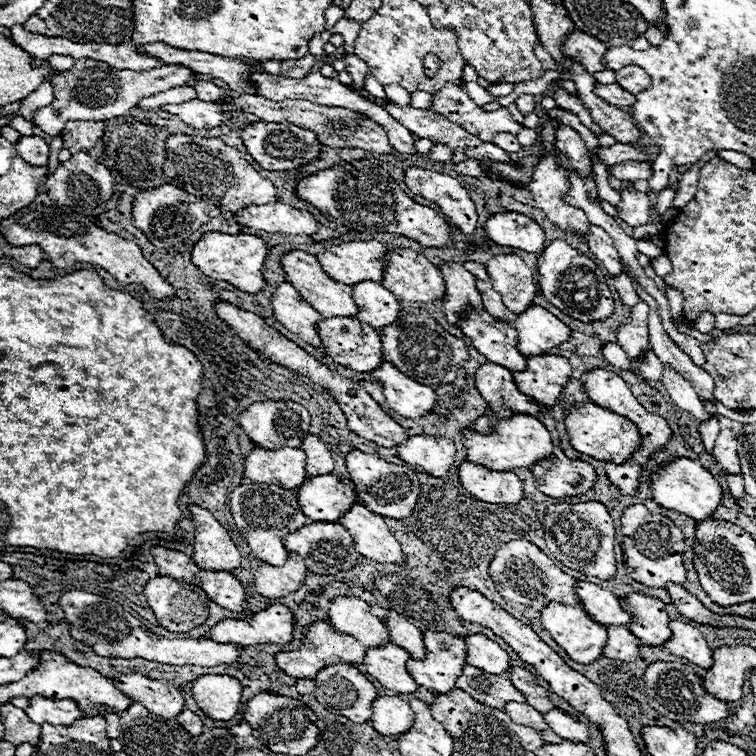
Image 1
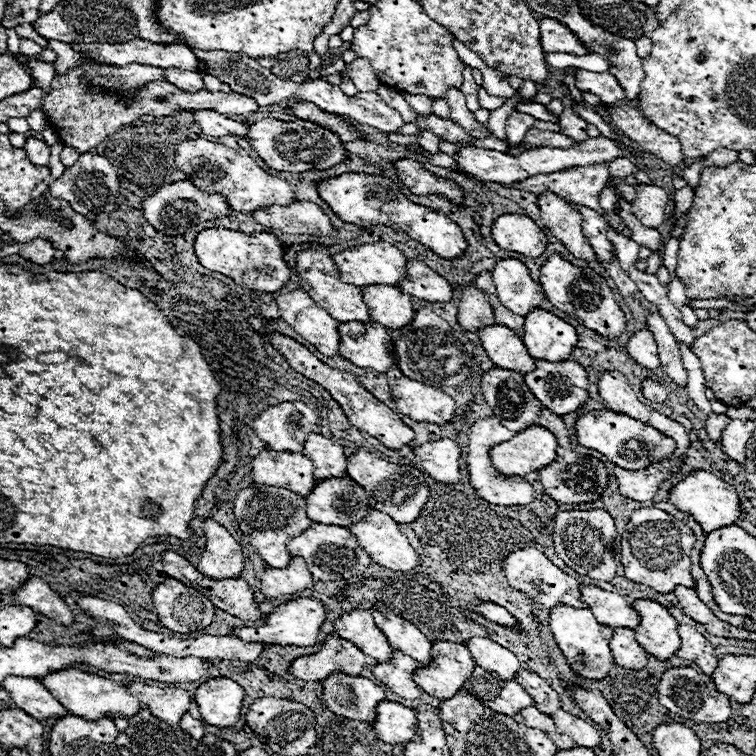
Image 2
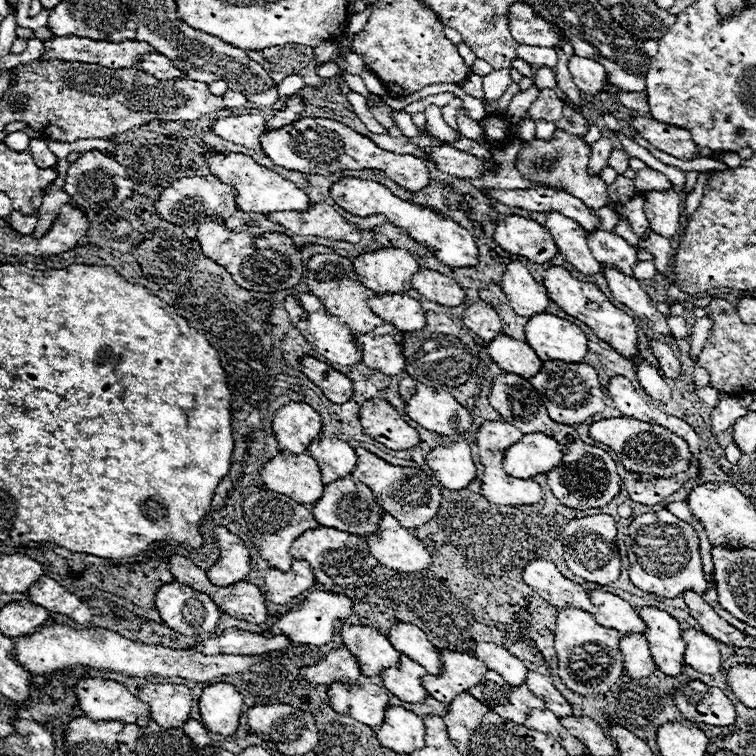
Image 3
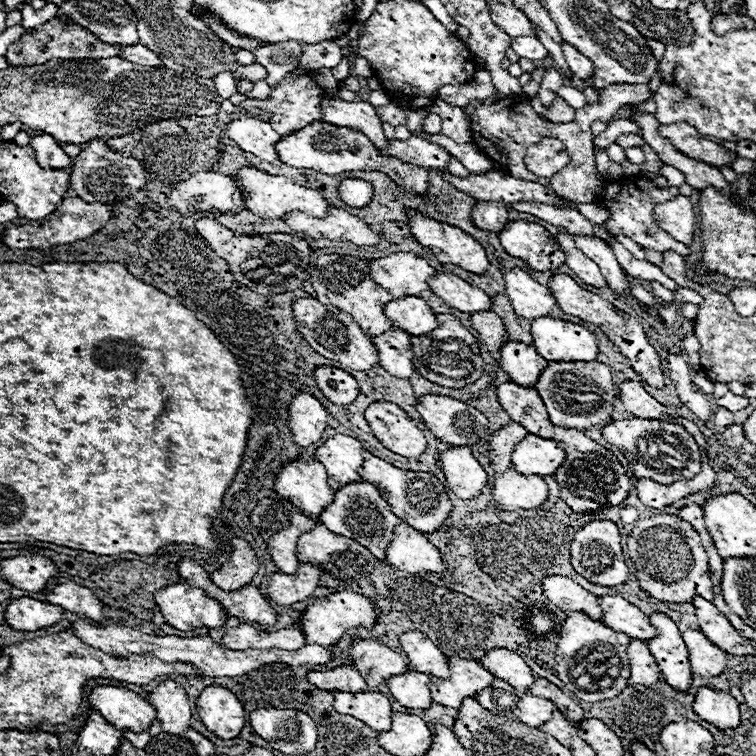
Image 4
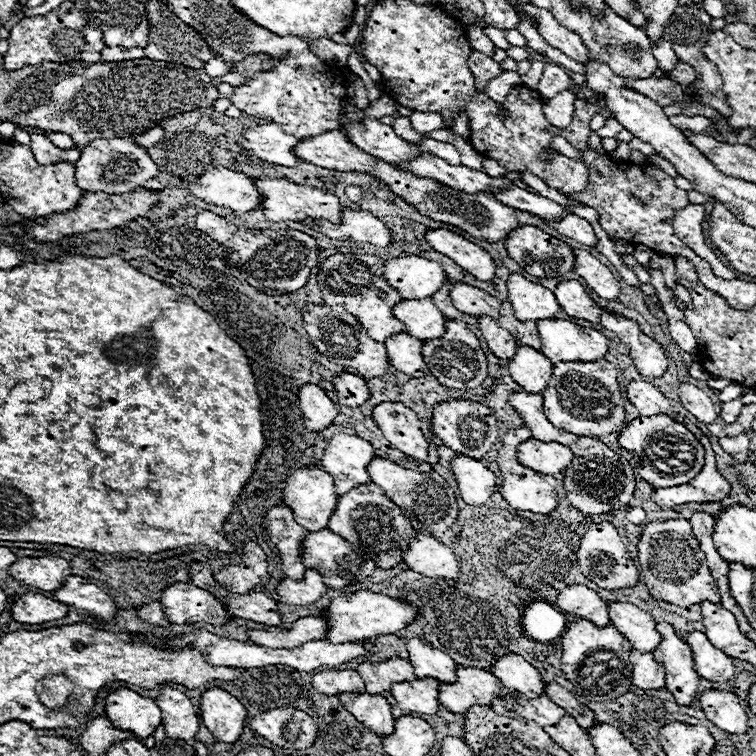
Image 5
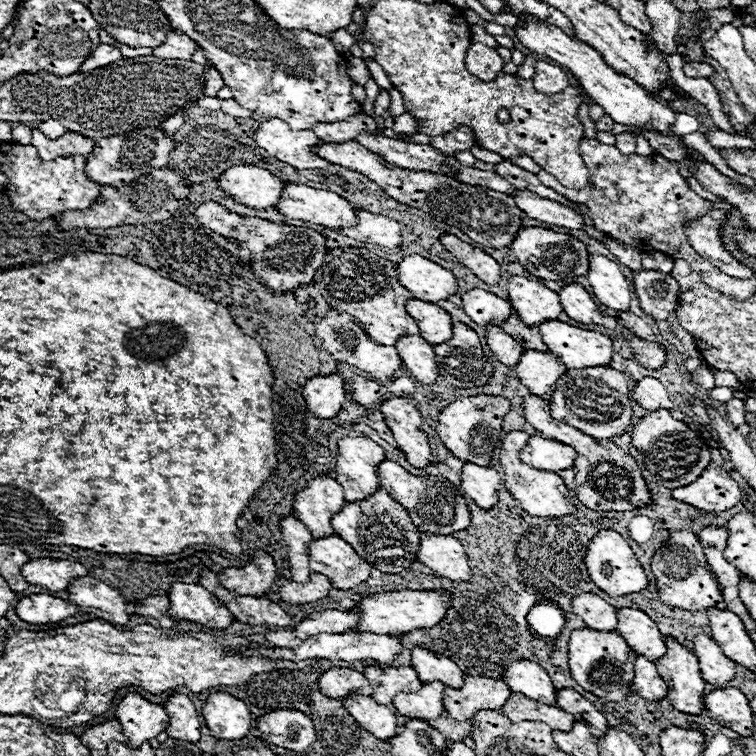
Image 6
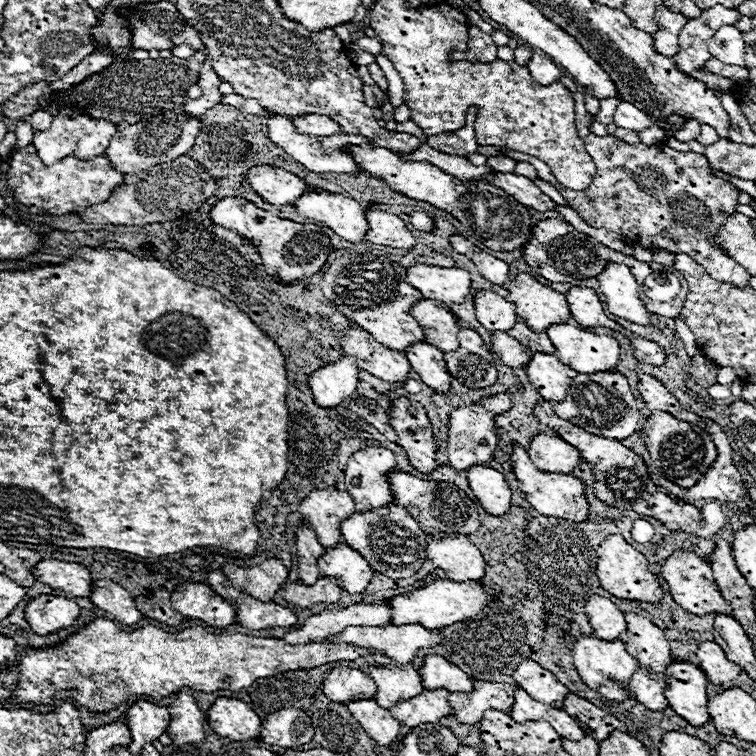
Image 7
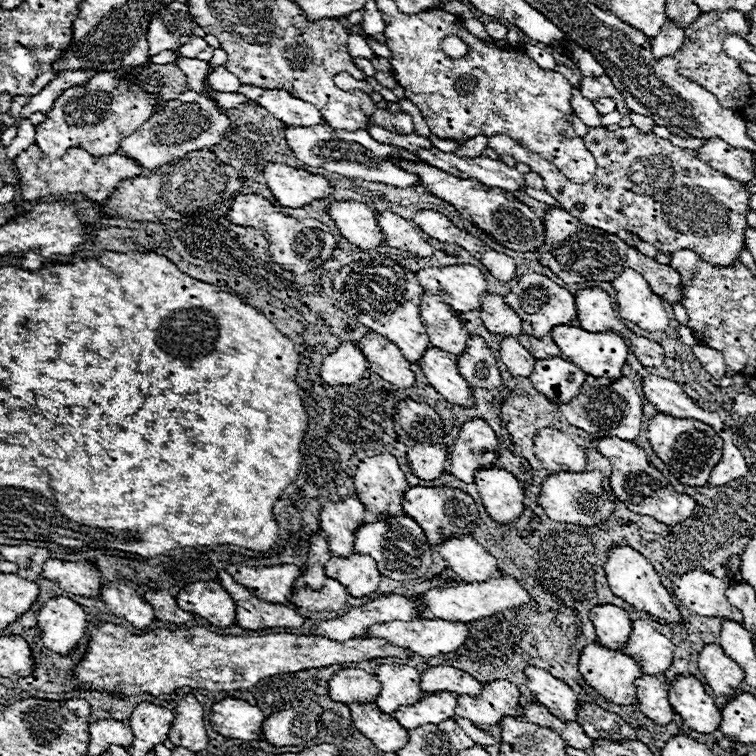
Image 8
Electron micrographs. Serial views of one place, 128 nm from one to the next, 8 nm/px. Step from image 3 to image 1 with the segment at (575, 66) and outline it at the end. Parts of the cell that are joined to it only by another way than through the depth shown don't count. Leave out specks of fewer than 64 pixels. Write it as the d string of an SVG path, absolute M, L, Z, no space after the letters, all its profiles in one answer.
M598 84L598 96L602 100L606 100L608 104L614 104L618 108L626 108L626 106L632 106L636 102L636 96L626 92L624 88L620 88L618 84Z

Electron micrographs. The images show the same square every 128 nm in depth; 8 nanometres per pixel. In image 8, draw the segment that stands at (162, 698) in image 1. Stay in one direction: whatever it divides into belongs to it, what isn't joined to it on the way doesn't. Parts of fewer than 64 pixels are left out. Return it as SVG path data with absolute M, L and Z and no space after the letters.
M186 694L174 708L174 722L170 726L168 738L176 746L190 748L190 752L200 752L208 746L204 710L192 694Z

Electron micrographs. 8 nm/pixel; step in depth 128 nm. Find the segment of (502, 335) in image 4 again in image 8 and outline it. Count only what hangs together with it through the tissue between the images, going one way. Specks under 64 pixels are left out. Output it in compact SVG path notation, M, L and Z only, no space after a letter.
M504 336L498 352L512 376L530 376L534 372L536 358L524 346L520 346L514 336Z

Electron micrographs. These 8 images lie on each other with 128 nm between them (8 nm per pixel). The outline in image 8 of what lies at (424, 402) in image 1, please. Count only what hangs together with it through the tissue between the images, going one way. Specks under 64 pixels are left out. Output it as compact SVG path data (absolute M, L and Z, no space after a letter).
M480 418L466 420L450 452L450 474L462 482L472 482L474 472L494 466L498 460L498 438Z

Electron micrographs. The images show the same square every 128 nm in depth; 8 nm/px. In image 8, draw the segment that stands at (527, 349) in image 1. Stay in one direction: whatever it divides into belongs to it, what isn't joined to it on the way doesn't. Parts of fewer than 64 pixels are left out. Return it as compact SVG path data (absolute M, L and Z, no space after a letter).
M568 324L562 328L554 328L550 332L550 336L558 344L560 356L566 358L568 362L576 364L582 372L586 372L590 376L598 376L598 378L610 378L610 380L618 380L618 376L622 376L622 366L628 356L628 346L626 346L624 338L620 338L612 332L588 332L578 326L568 326Z

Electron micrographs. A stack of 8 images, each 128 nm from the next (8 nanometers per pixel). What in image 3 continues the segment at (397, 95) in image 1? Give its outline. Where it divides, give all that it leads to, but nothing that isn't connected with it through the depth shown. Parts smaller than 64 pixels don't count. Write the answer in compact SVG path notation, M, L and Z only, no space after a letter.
M430 104L426 110L424 110L424 114L426 114L426 128L428 128L428 132L432 134L432 136L436 136L436 138L440 138L440 140L446 140L448 144L452 144L452 142L456 142L456 140L460 140L462 138L462 134L458 132L458 130L452 130L444 120L442 120L442 114L440 114L440 108L438 106L434 106L434 104Z

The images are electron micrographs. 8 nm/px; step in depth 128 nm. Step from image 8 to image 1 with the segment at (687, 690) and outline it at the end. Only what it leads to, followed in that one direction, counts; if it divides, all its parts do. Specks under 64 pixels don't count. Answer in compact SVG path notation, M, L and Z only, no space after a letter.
M636 592L622 598L622 606L632 616L628 624L630 632L636 638L640 638L642 644L660 646L670 638L670 628L668 628L670 618L666 614L666 604L662 600Z

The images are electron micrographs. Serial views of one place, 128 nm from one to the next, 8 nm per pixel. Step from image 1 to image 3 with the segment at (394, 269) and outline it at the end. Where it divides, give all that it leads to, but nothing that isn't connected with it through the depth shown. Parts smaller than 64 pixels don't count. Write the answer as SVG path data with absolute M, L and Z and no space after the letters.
M420 268L412 278L412 288L422 294L430 302L438 302L442 306L460 306L464 302L464 290L440 272Z

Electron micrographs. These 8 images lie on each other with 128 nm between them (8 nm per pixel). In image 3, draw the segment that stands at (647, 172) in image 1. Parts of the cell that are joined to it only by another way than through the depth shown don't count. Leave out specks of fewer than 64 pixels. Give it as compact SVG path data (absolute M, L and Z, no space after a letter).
M614 150L608 160L608 166L612 166L618 174L624 174L628 170L628 160L630 160L628 154L624 154L622 150Z

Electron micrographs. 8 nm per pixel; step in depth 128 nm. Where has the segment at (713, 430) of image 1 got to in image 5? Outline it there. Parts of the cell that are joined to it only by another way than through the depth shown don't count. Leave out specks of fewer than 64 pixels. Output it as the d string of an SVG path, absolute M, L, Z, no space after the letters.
M740 398L722 404L722 408L720 408L720 418L722 418L726 424L732 424L732 422L736 420L736 416L740 414L740 408L742 408L742 406L744 406L744 404L740 402Z

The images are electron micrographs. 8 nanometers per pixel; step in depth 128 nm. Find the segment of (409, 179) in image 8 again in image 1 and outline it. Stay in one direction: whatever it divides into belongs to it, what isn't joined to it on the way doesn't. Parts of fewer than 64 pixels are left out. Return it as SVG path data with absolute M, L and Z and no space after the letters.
M192 100L192 102L180 102L180 104L170 104L170 106L162 106L160 110L170 112L174 116L178 116L184 124L192 126L192 128L216 128L222 124L222 112L216 104L210 102L202 102L202 100Z

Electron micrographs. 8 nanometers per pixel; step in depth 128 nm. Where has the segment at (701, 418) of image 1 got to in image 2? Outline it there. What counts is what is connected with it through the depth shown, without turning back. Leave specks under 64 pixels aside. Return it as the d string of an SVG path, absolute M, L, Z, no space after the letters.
M650 314L648 316L648 328L652 330L656 344L658 344L658 352L660 352L660 368L662 372L680 388L686 388L688 384L688 372L682 366L682 358L680 358L680 350L678 344L674 342L674 336L670 336L670 330L666 326L666 322L662 320L662 316L658 314Z

